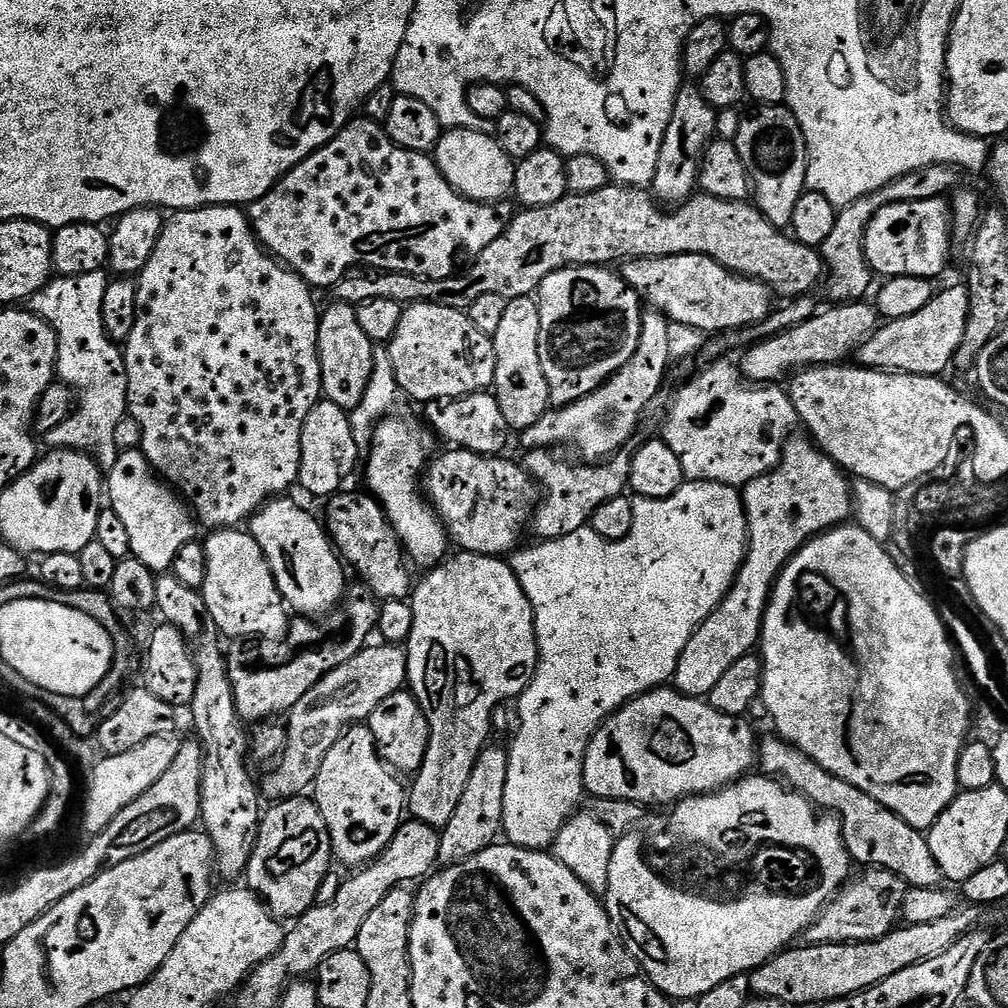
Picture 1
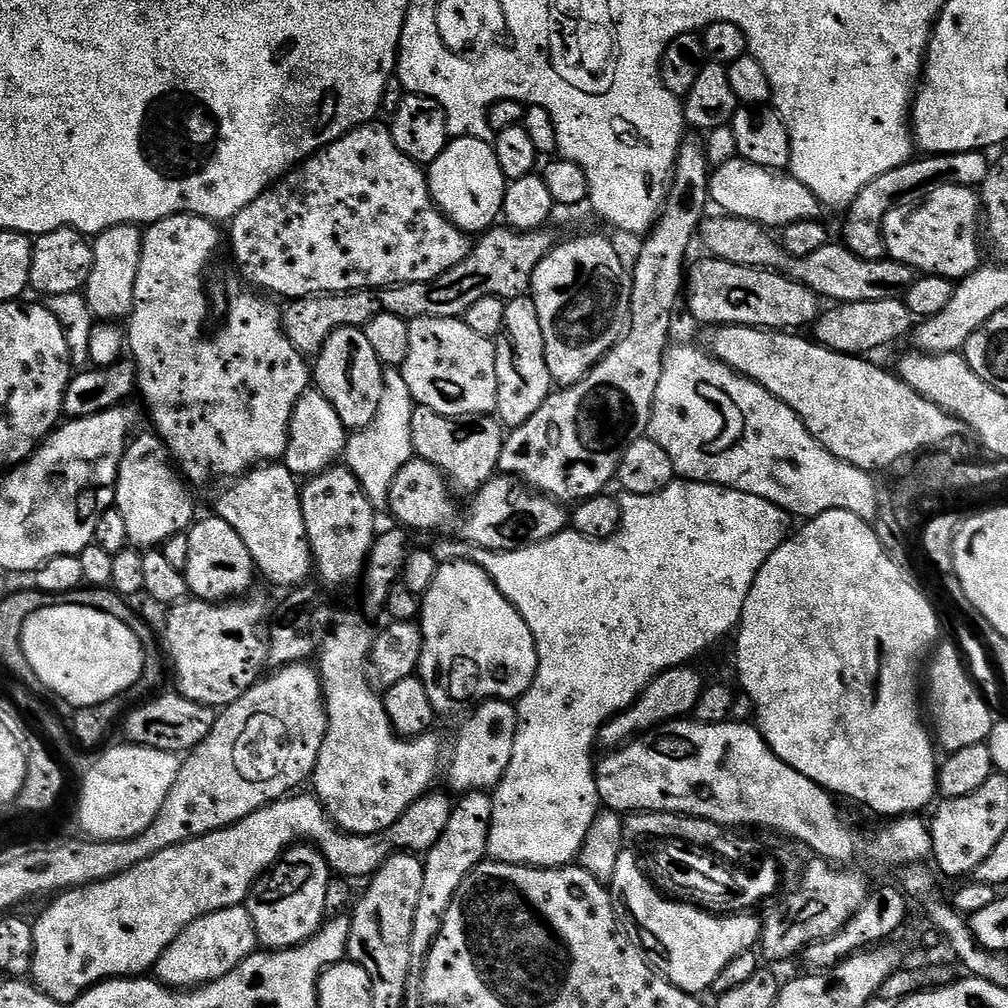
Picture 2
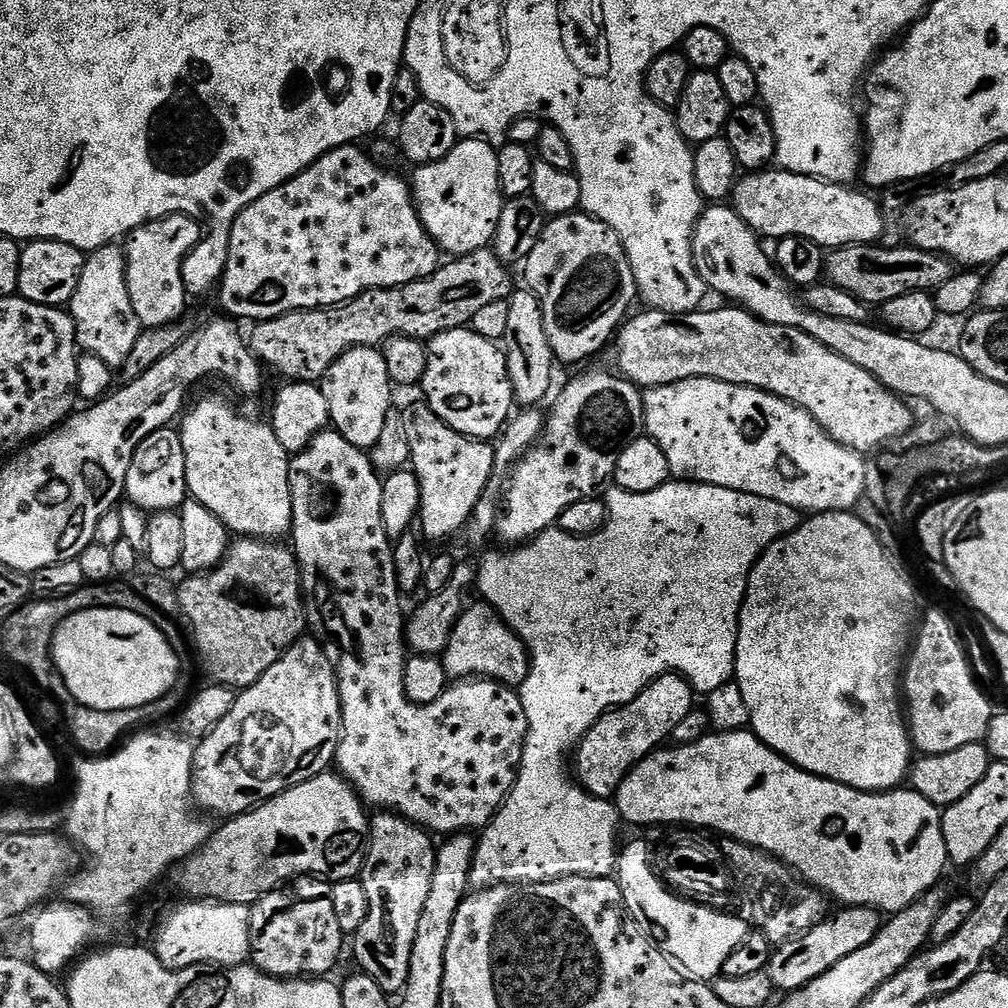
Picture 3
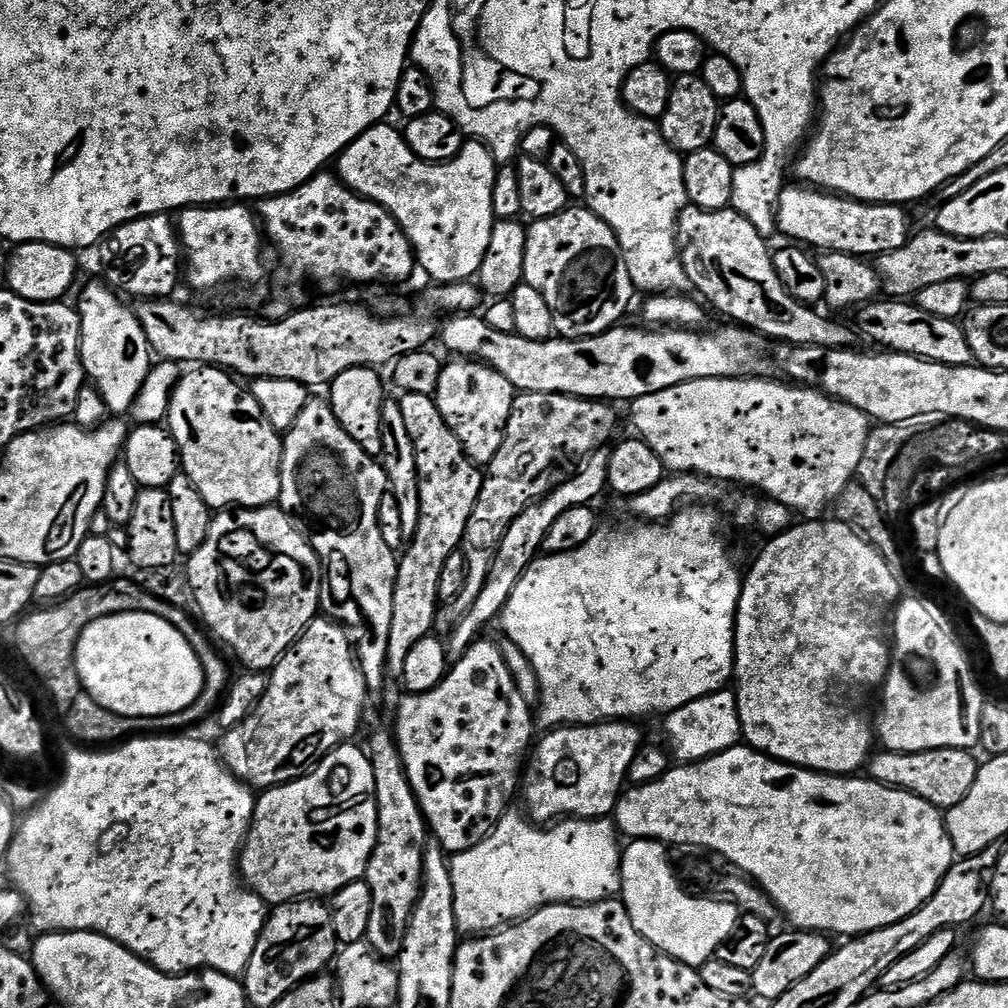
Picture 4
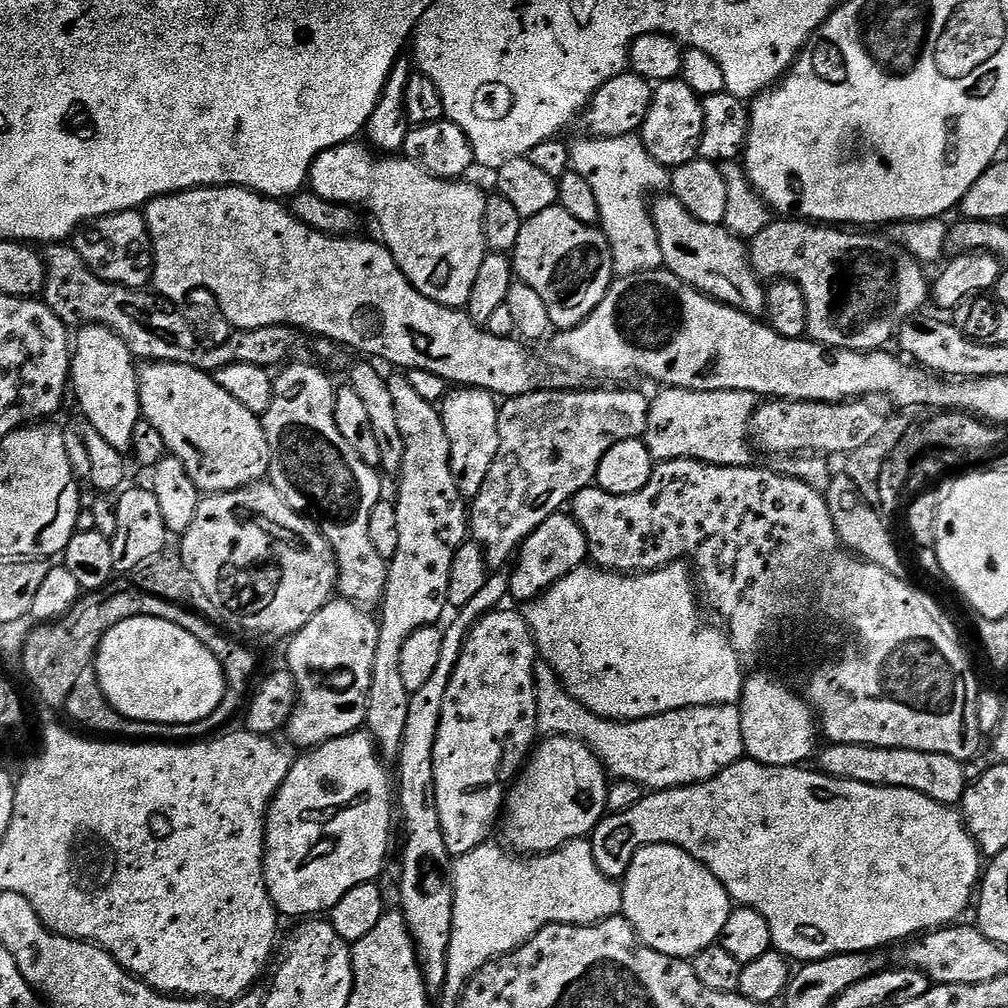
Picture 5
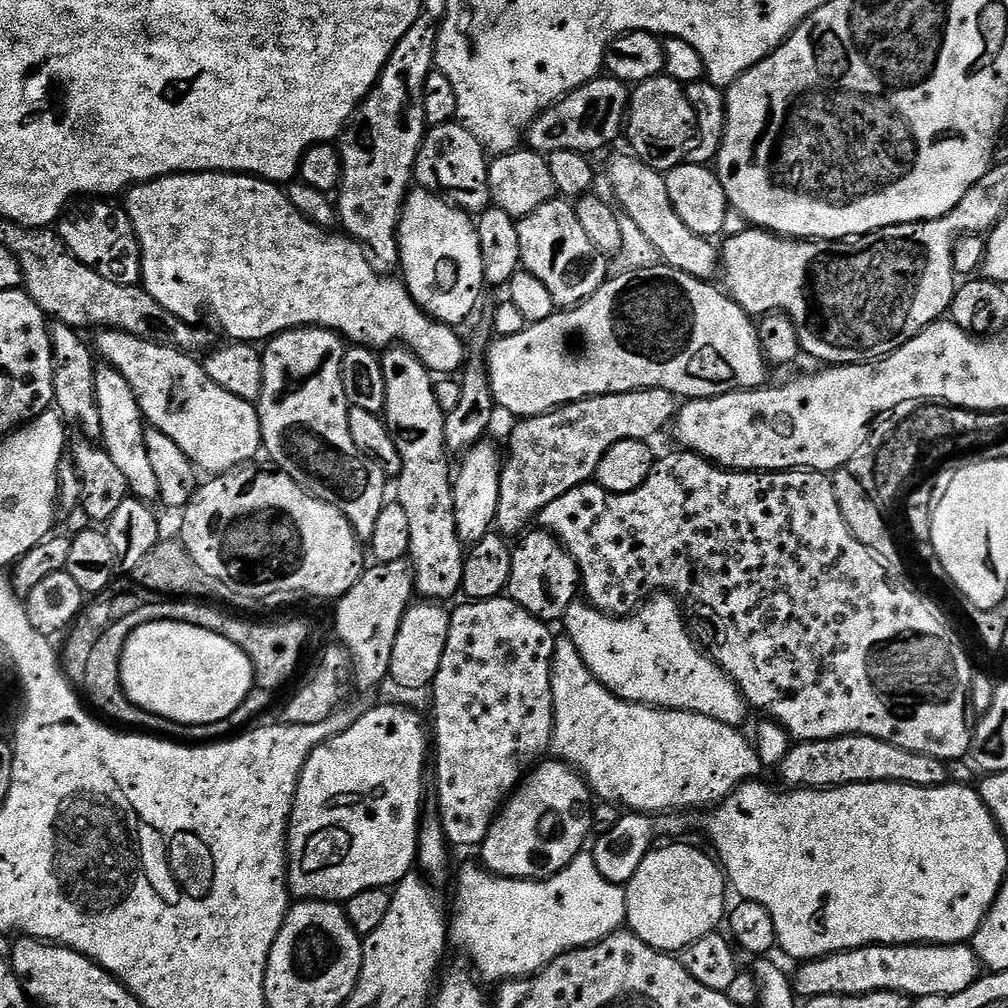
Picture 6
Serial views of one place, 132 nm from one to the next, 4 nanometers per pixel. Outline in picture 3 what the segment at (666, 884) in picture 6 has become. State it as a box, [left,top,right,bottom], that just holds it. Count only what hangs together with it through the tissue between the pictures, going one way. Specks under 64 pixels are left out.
[618,840,750,981]

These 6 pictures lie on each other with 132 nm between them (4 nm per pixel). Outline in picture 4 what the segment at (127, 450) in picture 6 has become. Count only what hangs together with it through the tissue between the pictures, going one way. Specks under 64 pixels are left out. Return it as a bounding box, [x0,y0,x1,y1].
[78,283,154,414]

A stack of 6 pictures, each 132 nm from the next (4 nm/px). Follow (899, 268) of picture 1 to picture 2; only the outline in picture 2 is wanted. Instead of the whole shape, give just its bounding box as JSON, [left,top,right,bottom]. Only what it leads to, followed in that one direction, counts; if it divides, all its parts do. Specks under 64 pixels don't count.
[884,186,982,282]

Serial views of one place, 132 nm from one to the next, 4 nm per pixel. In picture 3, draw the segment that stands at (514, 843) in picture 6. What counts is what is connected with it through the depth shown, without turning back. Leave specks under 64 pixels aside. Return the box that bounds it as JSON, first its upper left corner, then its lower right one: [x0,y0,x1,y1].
[574,672,694,797]

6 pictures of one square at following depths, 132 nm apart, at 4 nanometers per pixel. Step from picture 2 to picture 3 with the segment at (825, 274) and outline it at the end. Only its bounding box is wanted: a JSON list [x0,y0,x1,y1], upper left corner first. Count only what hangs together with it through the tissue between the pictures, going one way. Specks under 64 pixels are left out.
[826,244,954,306]

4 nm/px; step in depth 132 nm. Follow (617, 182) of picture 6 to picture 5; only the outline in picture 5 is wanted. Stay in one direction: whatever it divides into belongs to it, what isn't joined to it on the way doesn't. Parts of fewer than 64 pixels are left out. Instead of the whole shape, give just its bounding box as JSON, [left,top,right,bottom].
[651,194,768,317]

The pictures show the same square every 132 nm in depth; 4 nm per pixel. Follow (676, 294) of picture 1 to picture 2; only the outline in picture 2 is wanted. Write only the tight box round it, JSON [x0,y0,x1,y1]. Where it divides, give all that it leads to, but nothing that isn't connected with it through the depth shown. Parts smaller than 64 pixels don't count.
[686,258,822,330]

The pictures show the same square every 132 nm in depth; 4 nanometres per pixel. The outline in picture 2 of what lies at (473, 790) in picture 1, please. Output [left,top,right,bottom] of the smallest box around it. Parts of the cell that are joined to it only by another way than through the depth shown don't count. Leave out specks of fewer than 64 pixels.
[410,791,494,966]

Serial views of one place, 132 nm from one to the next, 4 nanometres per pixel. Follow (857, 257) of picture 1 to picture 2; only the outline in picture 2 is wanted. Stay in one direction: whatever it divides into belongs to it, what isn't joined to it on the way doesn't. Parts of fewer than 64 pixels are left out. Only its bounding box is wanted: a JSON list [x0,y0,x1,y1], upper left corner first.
[842,151,992,260]

